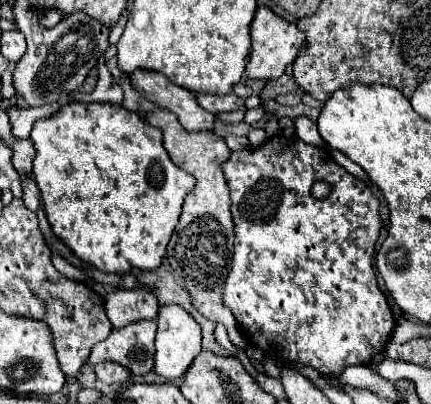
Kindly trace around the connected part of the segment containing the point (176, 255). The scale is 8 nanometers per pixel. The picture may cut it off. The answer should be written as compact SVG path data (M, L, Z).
M155 109L145 115L145 121L151 125L157 125L163 131L163 145L169 151L171 161L191 173L197 179L197 185L193 193L187 197L187 203L183 205L181 221L175 227L175 233L171 235L171 241L167 245L167 259L173 271L179 275L187 291L191 293L193 305L211 321L219 321L227 327L227 333L232 343L245 350L247 341L239 331L239 325L229 311L229 307L223 305L223 291L225 291L225 279L231 271L231 259L233 259L233 217L231 217L231 199L227 181L221 171L221 161L229 157L227 143L215 135L213 131L187 131L177 121L177 115L165 109Z

